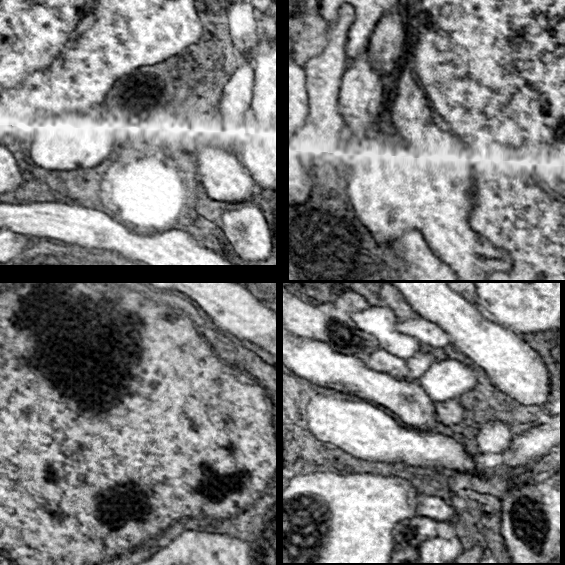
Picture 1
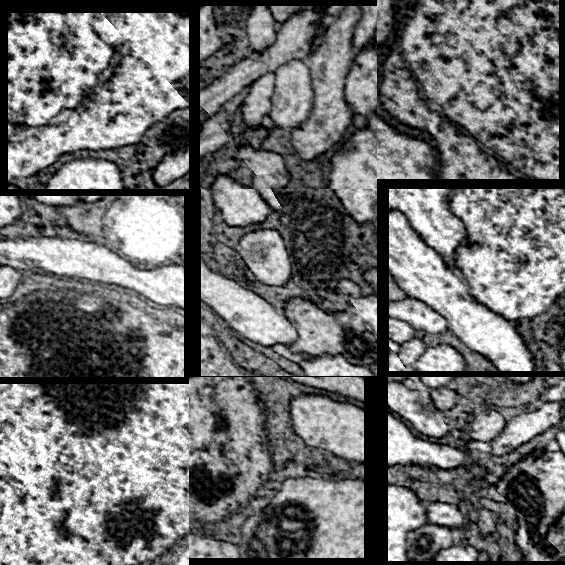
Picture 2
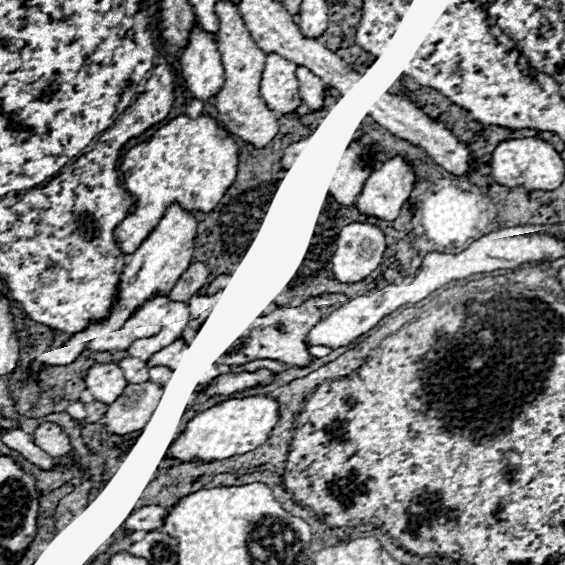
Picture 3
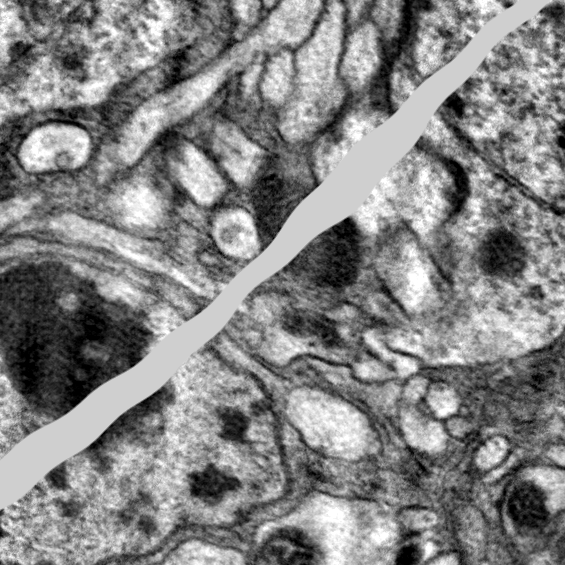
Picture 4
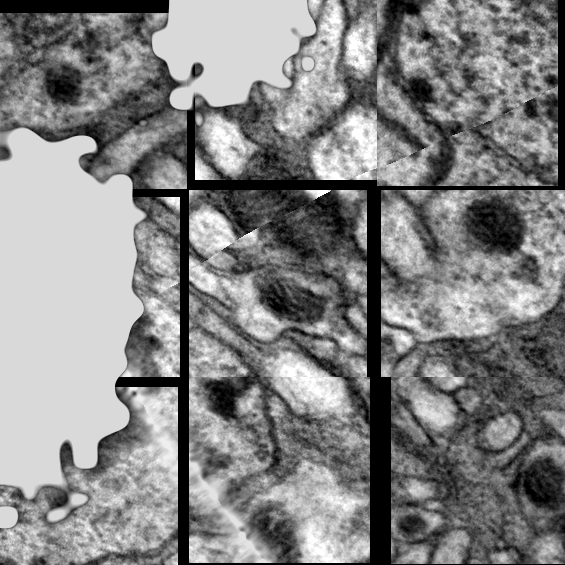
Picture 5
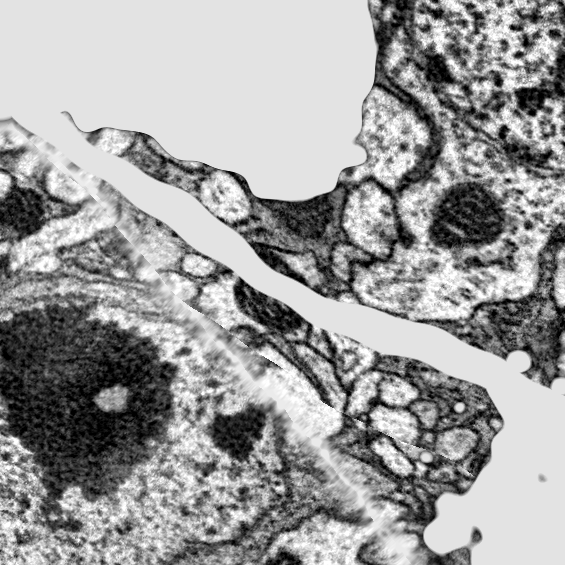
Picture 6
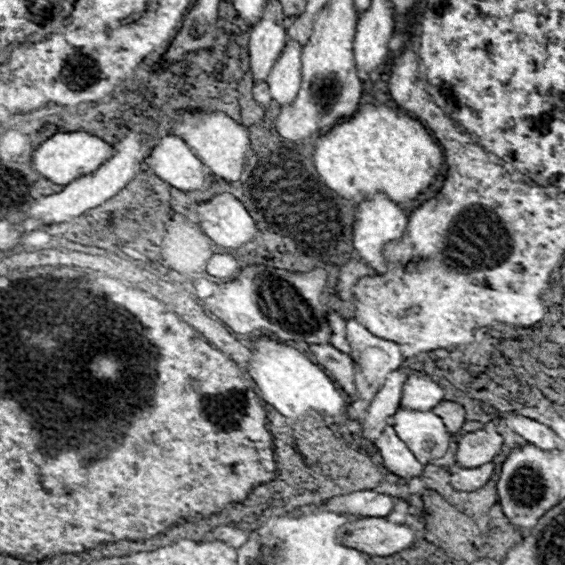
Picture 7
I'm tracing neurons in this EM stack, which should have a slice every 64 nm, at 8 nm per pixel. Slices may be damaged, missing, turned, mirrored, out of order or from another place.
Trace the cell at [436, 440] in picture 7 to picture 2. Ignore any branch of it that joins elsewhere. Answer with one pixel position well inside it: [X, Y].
[422, 409]

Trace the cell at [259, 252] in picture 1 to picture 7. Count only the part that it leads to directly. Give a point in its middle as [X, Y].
[224, 217]

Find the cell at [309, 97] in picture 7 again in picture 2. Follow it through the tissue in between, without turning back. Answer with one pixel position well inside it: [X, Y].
[332, 115]

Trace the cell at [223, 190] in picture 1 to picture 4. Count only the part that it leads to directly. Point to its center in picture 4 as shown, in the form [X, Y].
[197, 174]

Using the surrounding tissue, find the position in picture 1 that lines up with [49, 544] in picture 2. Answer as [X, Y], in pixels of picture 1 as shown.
[43, 527]

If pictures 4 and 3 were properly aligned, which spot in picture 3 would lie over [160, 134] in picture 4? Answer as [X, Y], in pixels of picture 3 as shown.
[426, 147]

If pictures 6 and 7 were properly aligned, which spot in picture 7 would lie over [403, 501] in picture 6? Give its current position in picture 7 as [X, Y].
[401, 494]

